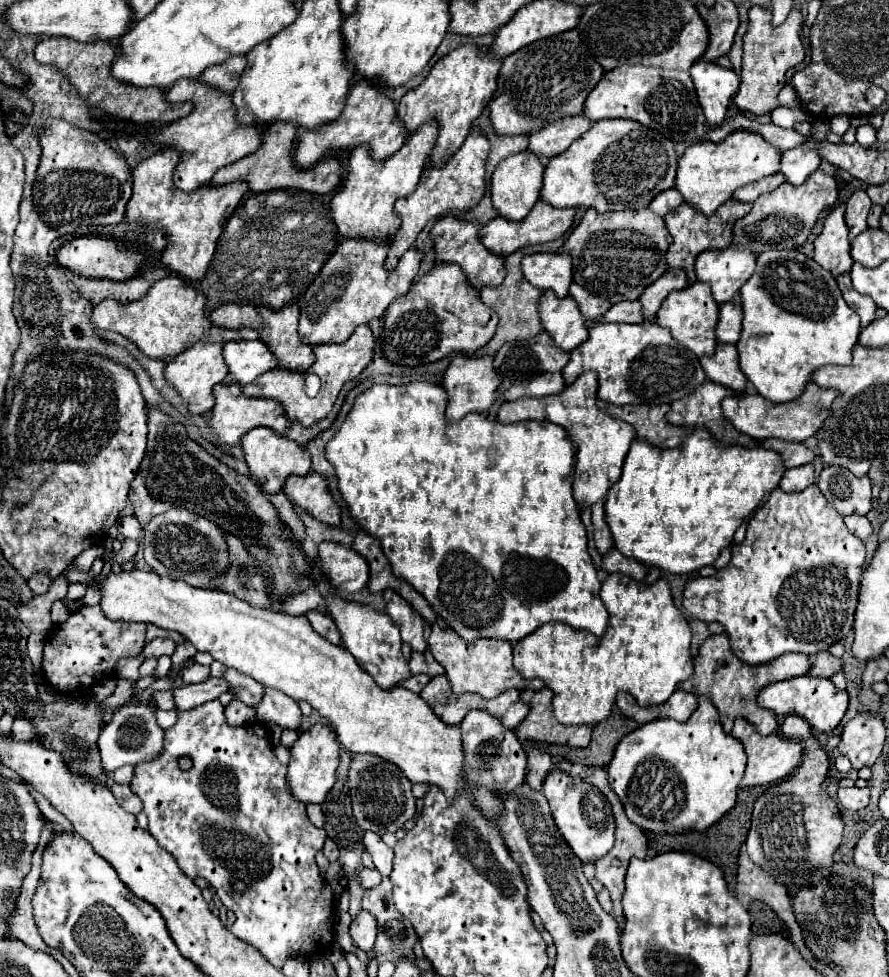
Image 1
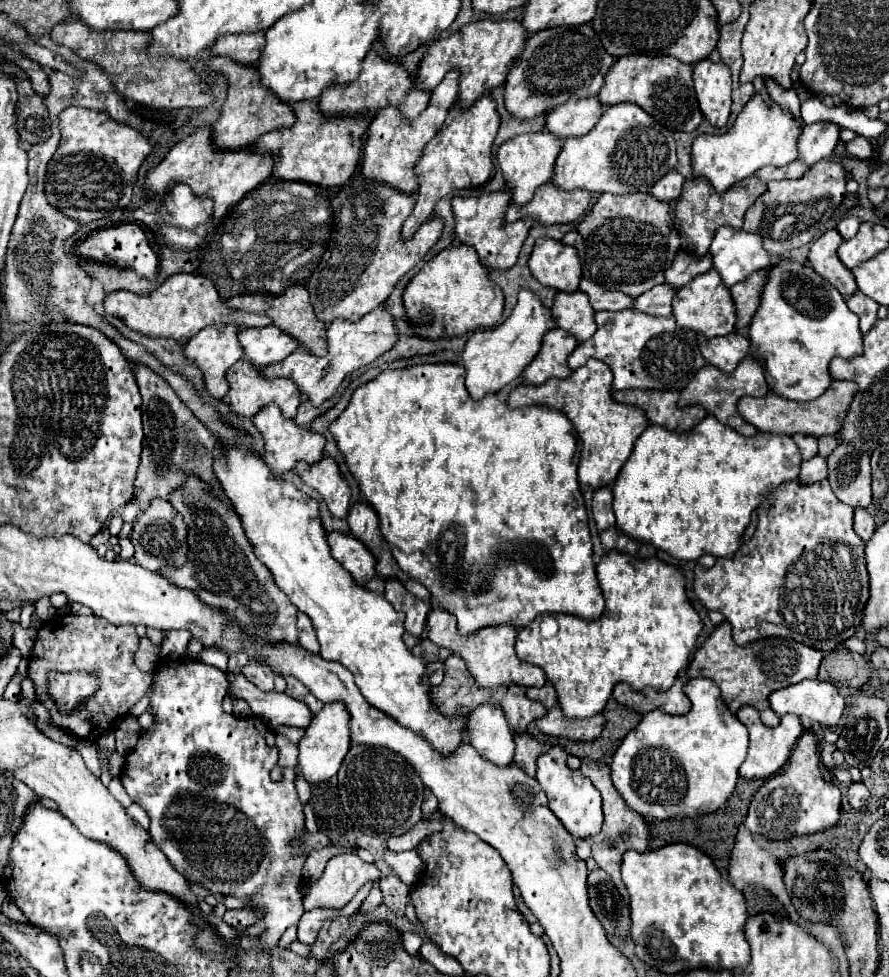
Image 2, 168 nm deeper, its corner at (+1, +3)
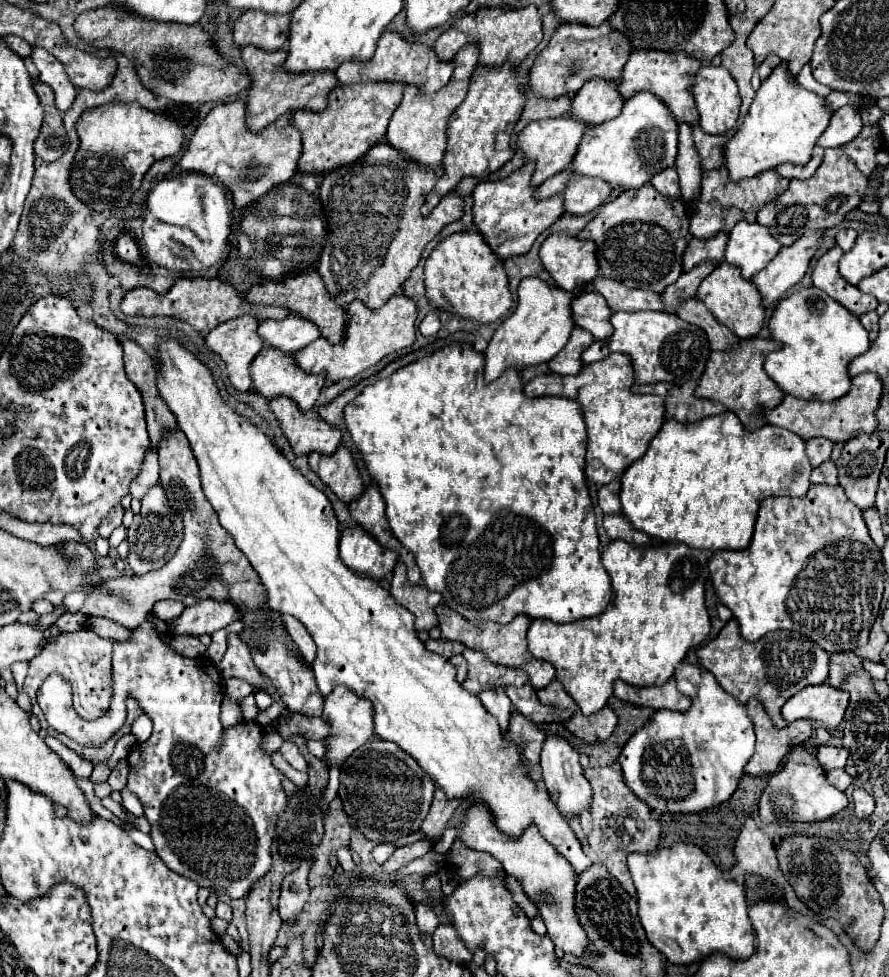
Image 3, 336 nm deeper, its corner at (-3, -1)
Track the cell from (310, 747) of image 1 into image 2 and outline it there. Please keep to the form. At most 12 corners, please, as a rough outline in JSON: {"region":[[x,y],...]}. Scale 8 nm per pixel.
{"region":[[342,702],[324,704],[306,728],[298,772],[330,780],[350,748]]}

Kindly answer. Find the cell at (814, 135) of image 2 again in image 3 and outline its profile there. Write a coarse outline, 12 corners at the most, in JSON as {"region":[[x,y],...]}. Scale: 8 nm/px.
{"region":[[842,106],[818,138],[818,146],[838,148],[862,130],[860,110]]}

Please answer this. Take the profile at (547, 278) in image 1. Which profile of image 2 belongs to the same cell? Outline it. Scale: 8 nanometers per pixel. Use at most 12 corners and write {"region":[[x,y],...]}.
{"region":[[538,238],[532,276],[554,290],[576,292],[582,276],[574,246]]}

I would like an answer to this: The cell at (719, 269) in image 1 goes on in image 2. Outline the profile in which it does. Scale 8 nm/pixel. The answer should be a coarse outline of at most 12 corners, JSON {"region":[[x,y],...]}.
{"region":[[720,228],[712,266],[732,288],[770,264],[762,238]]}

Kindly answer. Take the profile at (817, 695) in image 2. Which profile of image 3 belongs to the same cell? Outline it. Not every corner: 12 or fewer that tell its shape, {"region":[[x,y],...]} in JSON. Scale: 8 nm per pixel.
{"region":[[810,686],[786,700],[786,722],[816,720],[834,730],[846,712],[846,692]]}

